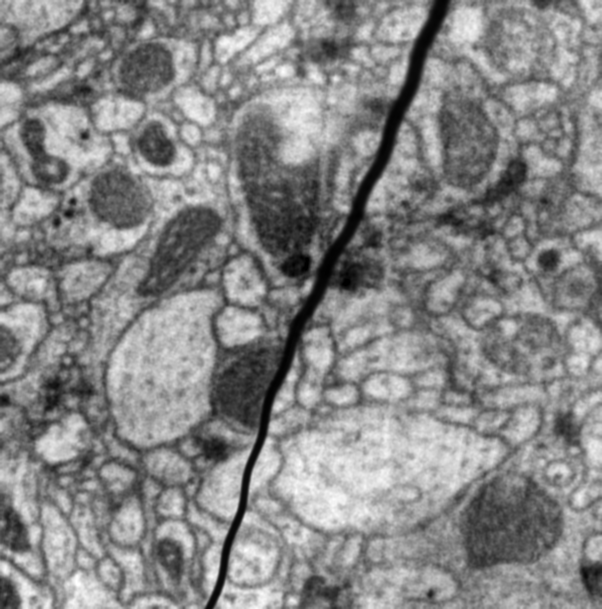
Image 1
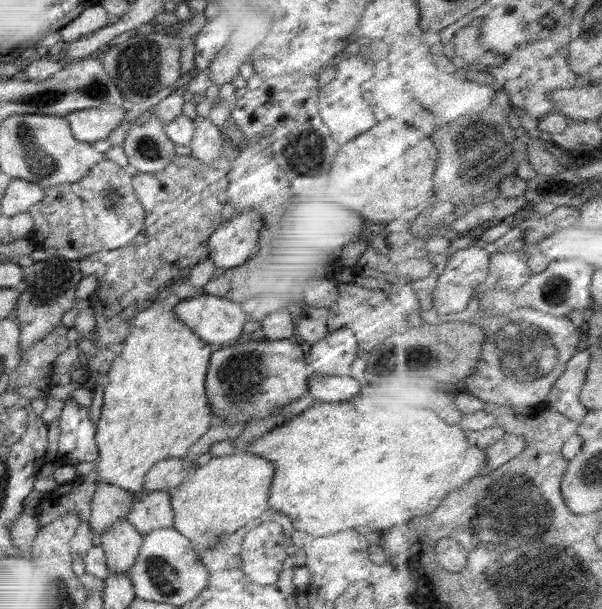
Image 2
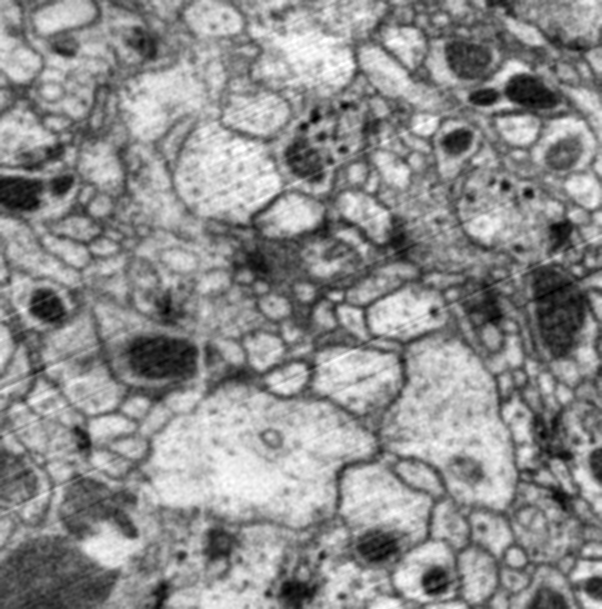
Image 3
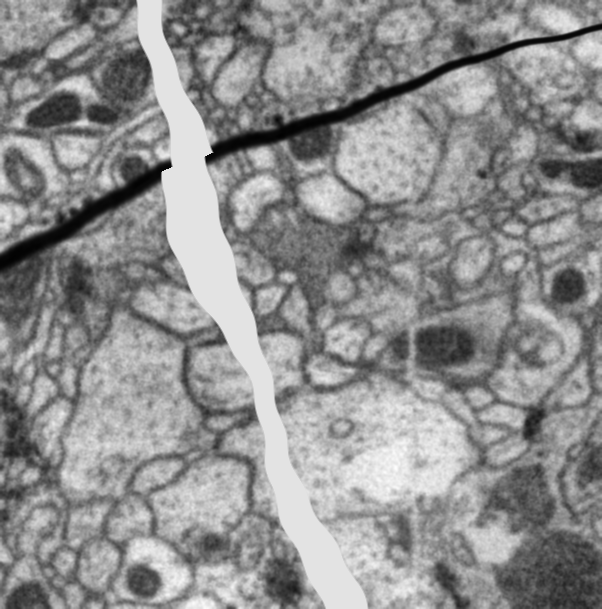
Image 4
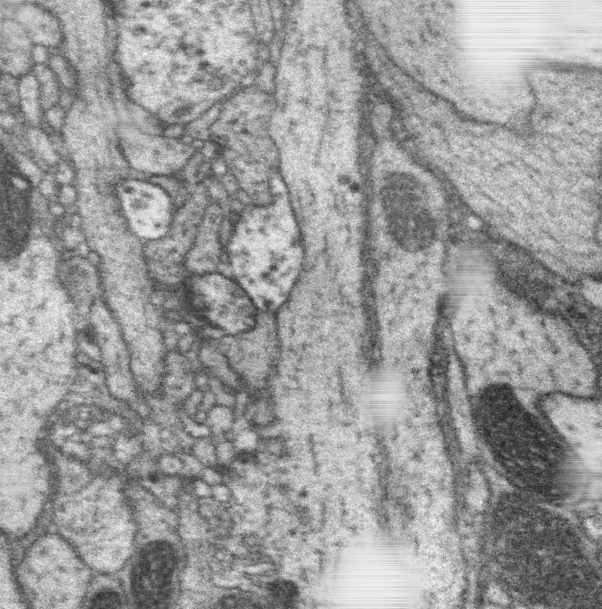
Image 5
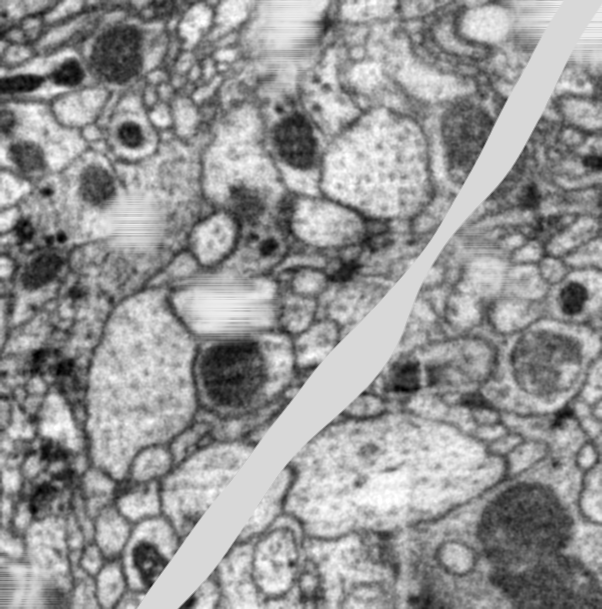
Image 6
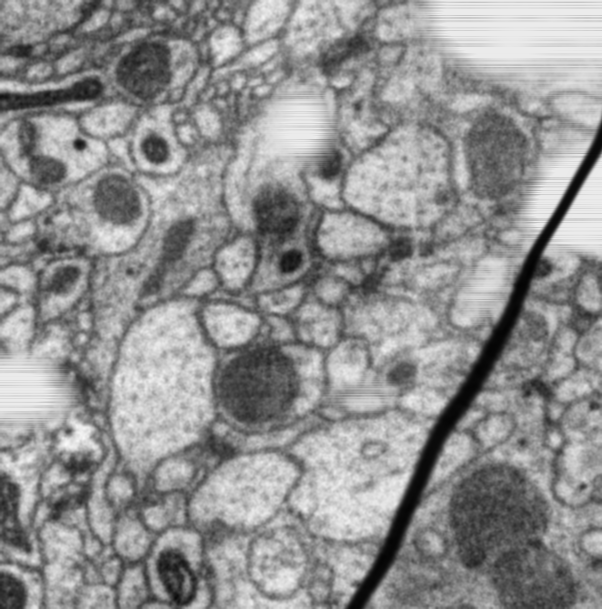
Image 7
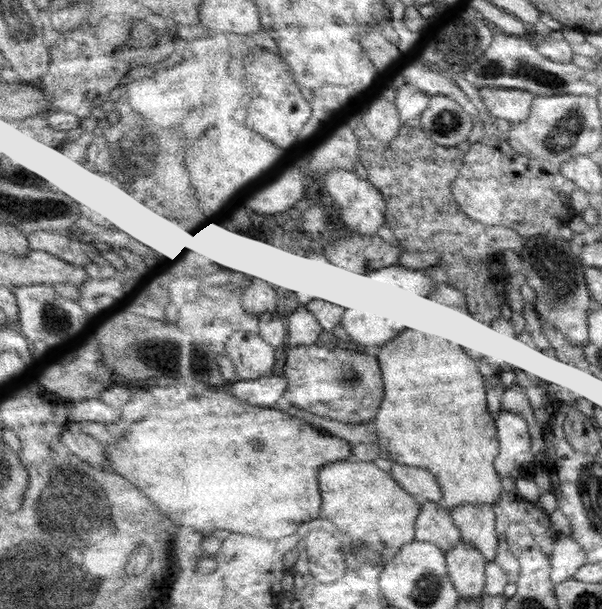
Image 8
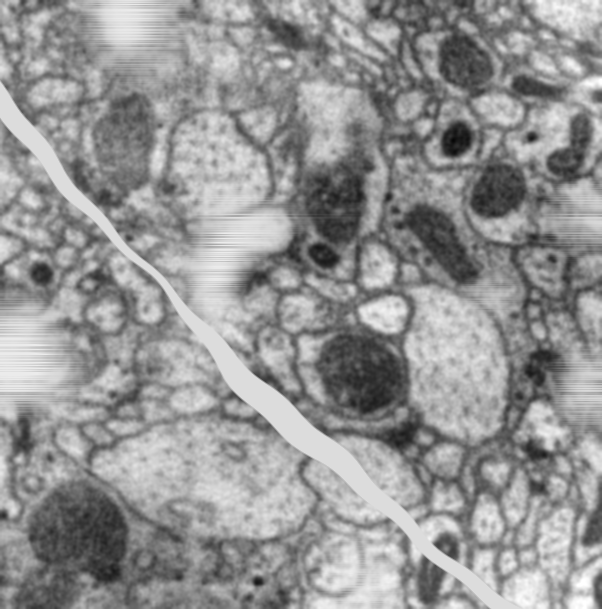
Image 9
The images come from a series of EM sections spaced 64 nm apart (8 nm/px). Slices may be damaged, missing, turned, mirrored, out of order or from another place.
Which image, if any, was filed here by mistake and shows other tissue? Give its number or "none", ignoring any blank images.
5

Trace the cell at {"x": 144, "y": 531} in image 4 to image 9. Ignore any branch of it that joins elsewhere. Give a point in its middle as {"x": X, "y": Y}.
{"x": 447, "y": 496}

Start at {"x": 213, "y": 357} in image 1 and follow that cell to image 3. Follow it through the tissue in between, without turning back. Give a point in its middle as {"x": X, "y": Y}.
{"x": 449, "y": 416}

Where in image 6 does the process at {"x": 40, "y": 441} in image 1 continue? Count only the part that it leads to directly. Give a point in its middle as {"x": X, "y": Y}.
{"x": 56, "y": 426}

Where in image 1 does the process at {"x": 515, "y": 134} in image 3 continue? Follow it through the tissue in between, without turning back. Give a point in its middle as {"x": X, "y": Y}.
{"x": 112, "y": 111}

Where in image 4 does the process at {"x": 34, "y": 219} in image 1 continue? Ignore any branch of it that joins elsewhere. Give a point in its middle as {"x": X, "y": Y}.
{"x": 2, "y": 218}

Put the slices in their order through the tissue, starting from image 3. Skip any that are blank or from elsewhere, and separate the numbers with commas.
3, 4, 8, 2, 6, 7, 9, 1

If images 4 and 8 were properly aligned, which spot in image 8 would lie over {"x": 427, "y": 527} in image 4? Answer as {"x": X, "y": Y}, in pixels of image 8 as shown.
{"x": 174, "y": 541}

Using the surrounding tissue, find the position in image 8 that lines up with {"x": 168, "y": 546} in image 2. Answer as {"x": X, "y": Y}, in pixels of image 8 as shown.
{"x": 421, "y": 556}

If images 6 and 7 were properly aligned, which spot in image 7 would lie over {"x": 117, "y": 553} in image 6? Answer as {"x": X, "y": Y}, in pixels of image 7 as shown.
{"x": 137, "y": 565}

